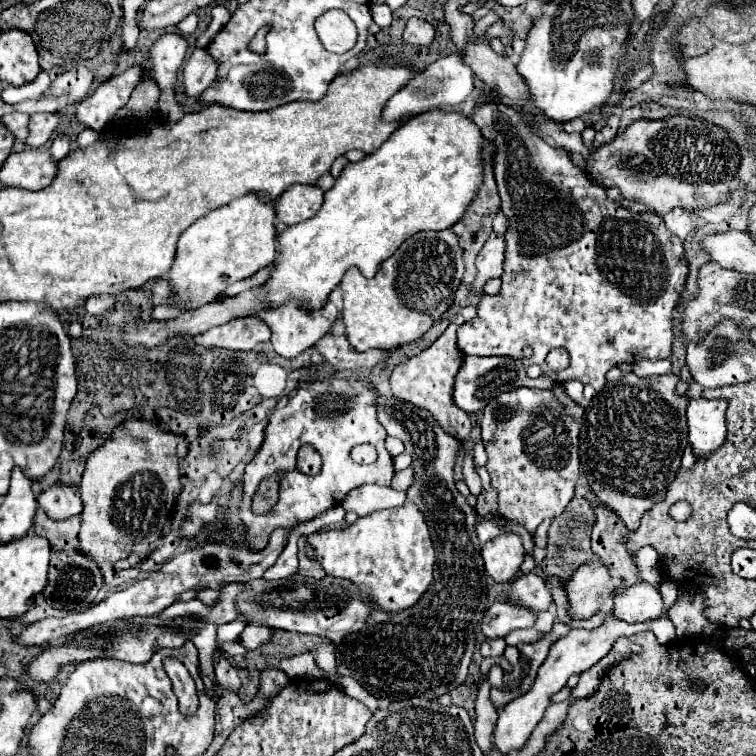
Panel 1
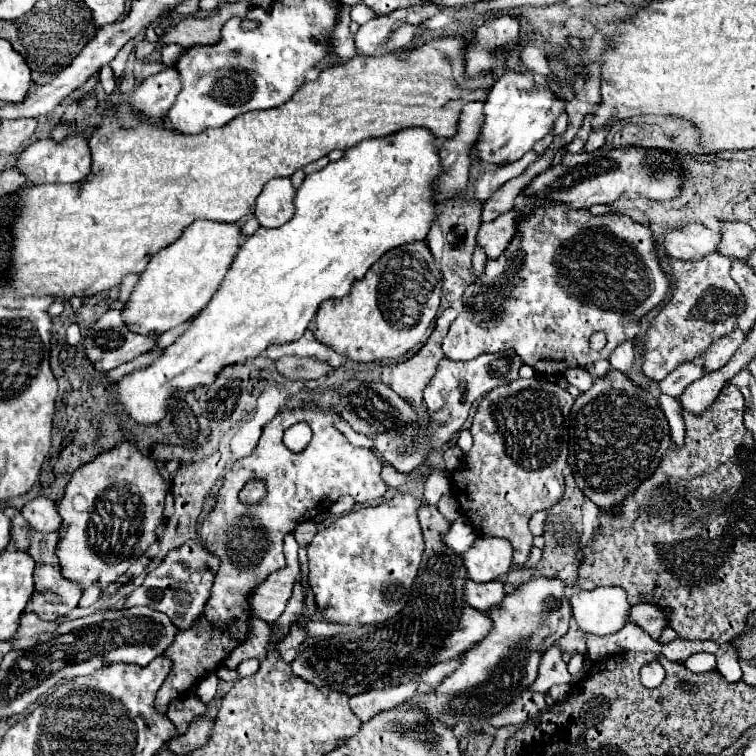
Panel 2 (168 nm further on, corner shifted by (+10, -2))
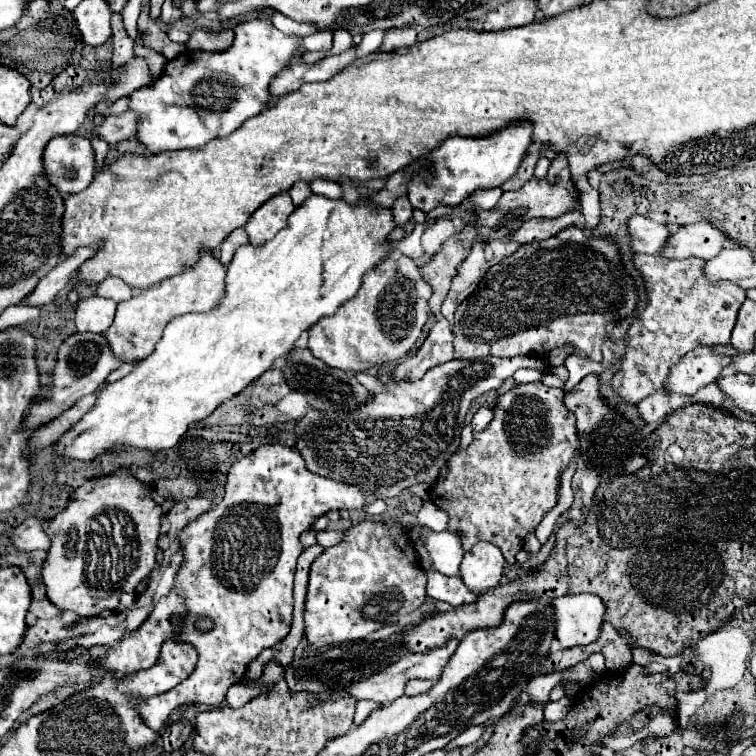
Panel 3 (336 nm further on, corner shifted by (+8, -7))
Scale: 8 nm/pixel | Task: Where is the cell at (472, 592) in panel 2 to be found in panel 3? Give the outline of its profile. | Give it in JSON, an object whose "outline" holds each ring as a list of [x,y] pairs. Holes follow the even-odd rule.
{"outline":[[[436,570],[428,572],[428,596],[440,602],[448,602],[452,606],[464,606],[474,600],[478,600],[476,594],[472,594],[460,576],[444,576]]]}

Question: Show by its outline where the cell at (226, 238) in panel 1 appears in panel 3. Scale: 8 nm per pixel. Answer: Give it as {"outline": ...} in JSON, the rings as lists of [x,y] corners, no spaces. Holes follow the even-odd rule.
{"outline":[[[200,250],[200,256],[196,264],[184,266],[184,270],[176,276],[170,276],[146,290],[142,290],[138,296],[120,302],[116,310],[116,318],[112,326],[104,332],[108,338],[108,344],[112,344],[112,350],[116,356],[124,358],[126,362],[142,360],[148,354],[152,354],[154,346],[162,338],[164,326],[182,314],[188,312],[210,312],[220,306],[224,292],[226,292],[226,266],[220,262],[216,252],[212,250]],[[130,346],[130,348],[128,348]]]}

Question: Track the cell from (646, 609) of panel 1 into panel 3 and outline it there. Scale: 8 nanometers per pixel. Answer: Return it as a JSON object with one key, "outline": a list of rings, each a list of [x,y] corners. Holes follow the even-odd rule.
{"outline":[[[568,594],[556,598],[556,638],[562,646],[584,646],[602,632],[606,604],[596,594]]]}

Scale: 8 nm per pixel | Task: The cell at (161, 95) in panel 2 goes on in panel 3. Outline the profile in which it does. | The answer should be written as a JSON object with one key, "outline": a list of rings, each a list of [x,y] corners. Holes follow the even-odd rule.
{"outline":[[[126,110],[122,114],[112,114],[104,120],[104,124],[100,126],[98,134],[108,142],[120,142],[120,140],[128,140],[136,134],[136,126],[140,122],[140,116],[134,110]]]}

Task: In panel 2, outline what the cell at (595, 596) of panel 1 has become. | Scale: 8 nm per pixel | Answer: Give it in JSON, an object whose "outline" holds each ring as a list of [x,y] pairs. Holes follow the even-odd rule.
{"outline":[[[534,577],[528,583],[520,585],[512,595],[506,595],[498,607],[492,607],[492,611],[488,611],[488,617],[492,619],[492,629],[484,637],[484,641],[478,641],[478,645],[472,645],[470,649],[466,649],[466,653],[460,655],[460,665],[450,675],[446,675],[432,693],[414,695],[406,699],[404,705],[424,711],[430,717],[430,721],[442,721],[442,725],[452,725],[450,729],[454,729],[458,723],[472,723],[476,719],[484,719],[500,713],[524,689],[528,689],[534,683],[540,655],[548,647],[552,647],[556,639],[566,635],[568,623],[572,617],[566,589],[568,585],[560,579]]]}

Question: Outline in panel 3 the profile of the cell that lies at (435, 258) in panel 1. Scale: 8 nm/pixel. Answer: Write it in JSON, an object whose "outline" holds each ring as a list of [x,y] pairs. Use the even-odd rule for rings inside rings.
{"outline":[[[392,254],[384,258],[384,262],[376,266],[376,270],[366,274],[360,294],[356,294],[356,298],[352,298],[348,306],[342,306],[332,318],[324,318],[324,322],[316,322],[316,326],[312,326],[308,348],[324,364],[340,370],[350,370],[350,372],[364,372],[384,362],[404,360],[416,348],[422,328],[428,322],[430,296],[432,296],[432,286],[428,286],[428,282],[422,278],[420,266],[404,254],[398,256]]]}

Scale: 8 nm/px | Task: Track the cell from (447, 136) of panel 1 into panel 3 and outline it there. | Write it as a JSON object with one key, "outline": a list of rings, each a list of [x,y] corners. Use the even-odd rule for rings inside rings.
{"outline":[[[312,194],[310,198],[306,198],[300,206],[296,206],[296,210],[288,218],[288,226],[284,230],[280,230],[274,240],[264,242],[262,246],[246,244],[246,246],[240,246],[236,250],[236,254],[234,254],[234,258],[232,258],[232,262],[228,266],[228,274],[226,274],[226,296],[222,300],[222,306],[218,306],[216,310],[212,310],[208,314],[186,314],[186,316],[174,318],[166,326],[162,340],[156,344],[156,350],[148,358],[144,358],[128,376],[124,376],[122,380],[118,380],[114,384],[108,384],[104,388],[104,392],[98,396],[96,406],[88,414],[84,414],[78,424],[74,424],[66,434],[62,434],[58,438],[58,442],[56,442],[56,454],[64,456],[64,458],[72,458],[72,460],[92,460],[96,454],[114,450],[116,446],[134,446],[134,448],[144,448],[144,450],[150,450],[150,452],[172,448],[180,440],[180,436],[188,430],[190,422],[204,420],[222,402],[226,402],[234,394],[242,392],[250,382],[254,382],[258,376],[262,376],[266,370],[270,370],[274,360],[290,354],[292,348],[294,348],[294,342],[300,338],[300,334],[304,330],[308,330],[310,326],[314,326],[320,318],[332,316],[342,304],[346,304],[348,300],[352,300],[356,296],[356,292],[360,290],[360,286],[362,286],[364,274],[370,272],[370,270],[374,270],[384,258],[390,256],[390,252],[392,252],[392,240],[388,236],[390,236],[390,232],[394,228],[396,228],[396,222],[394,222],[394,216],[392,216],[392,208],[384,208],[380,204],[374,204],[374,196],[366,196],[366,198],[360,196],[354,206],[348,204],[344,198],[336,198],[334,200],[334,198],[326,198],[326,196],[320,196],[320,194]]]}

